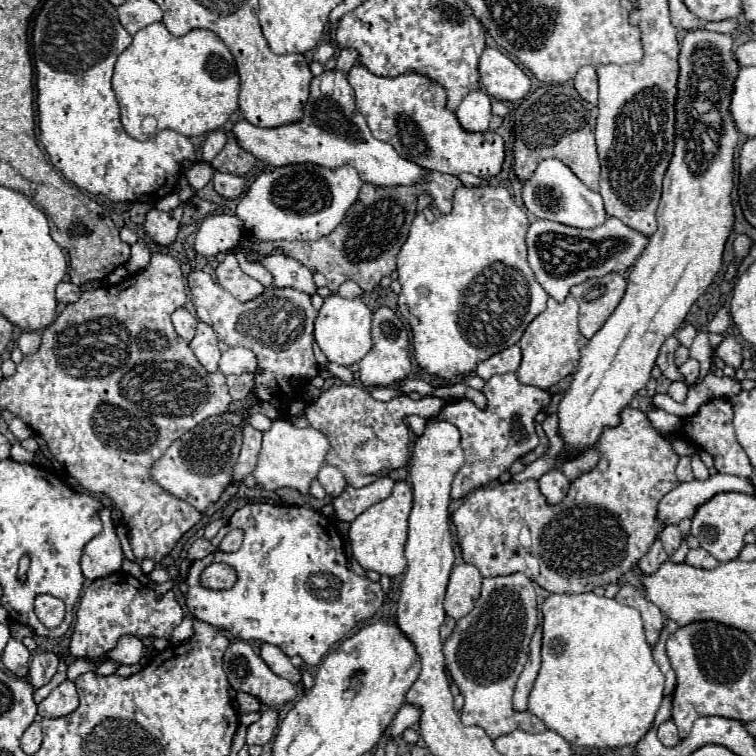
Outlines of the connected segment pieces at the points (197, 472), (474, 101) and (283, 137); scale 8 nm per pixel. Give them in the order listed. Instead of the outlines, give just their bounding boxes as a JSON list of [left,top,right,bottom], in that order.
[[151,413,243,513],[455,91,491,133],[233,69,429,187]]

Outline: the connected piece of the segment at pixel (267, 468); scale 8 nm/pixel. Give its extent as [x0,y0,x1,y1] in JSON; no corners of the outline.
[253,419,331,495]

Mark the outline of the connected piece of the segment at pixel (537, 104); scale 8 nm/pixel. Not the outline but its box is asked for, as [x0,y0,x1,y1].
[513,85,599,191]

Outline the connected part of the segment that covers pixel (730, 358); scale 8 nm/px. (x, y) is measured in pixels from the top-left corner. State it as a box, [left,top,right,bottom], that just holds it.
[715,335,743,369]

